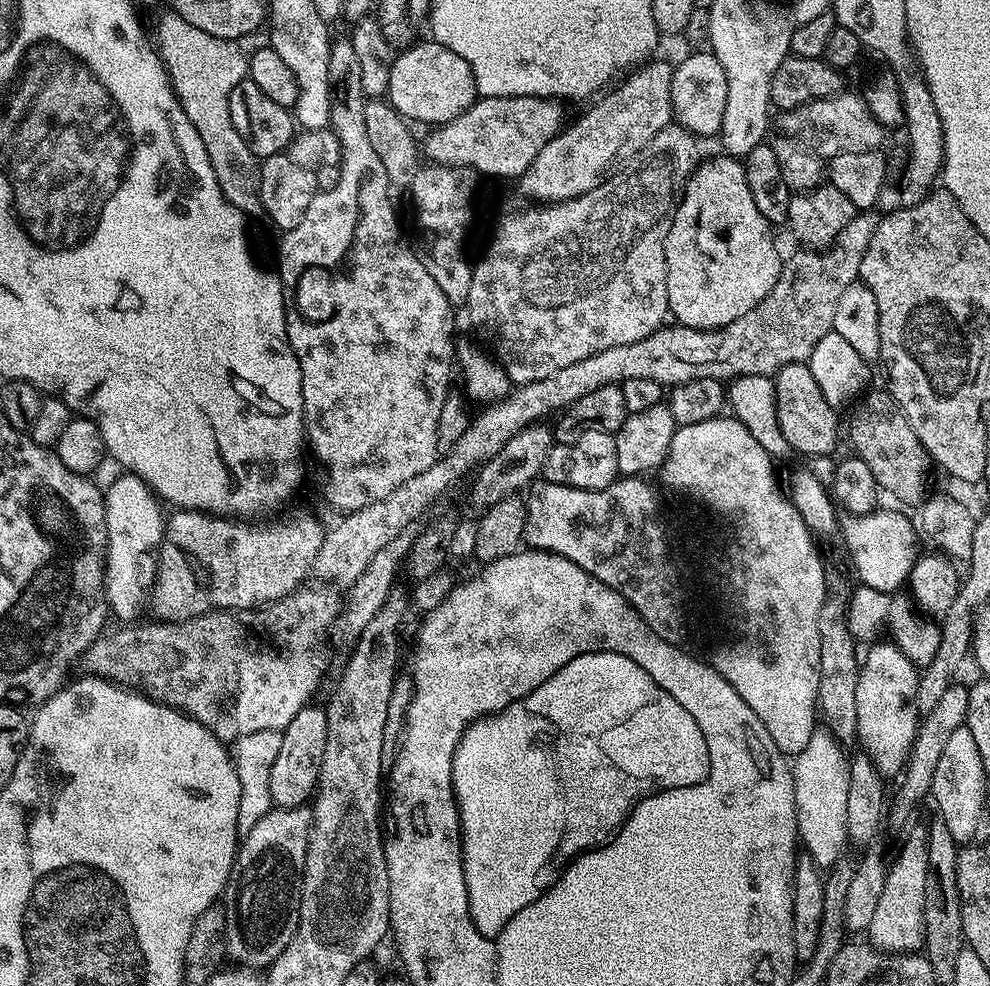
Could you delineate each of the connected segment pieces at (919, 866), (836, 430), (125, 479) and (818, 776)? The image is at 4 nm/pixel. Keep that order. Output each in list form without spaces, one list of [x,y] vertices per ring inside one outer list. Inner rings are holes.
[[[907,829],[908,837],[900,848],[892,869],[883,877],[883,888],[873,906],[873,917],[866,929],[872,947],[885,954],[912,954],[925,947],[924,908],[926,904],[928,864],[928,829]]]
[[[787,364],[782,366],[780,371],[774,376],[776,396],[778,426],[784,439],[789,443],[793,453],[801,452],[804,456],[824,456],[827,452],[832,452],[836,448],[836,439],[842,436],[842,420],[836,417],[837,409],[832,407],[830,402],[823,397],[822,390],[819,389],[818,382],[815,381],[814,374],[811,373],[809,365]]]
[[[121,474],[120,477],[114,482],[114,486],[110,486],[103,493],[104,497],[104,517],[106,518],[106,534],[108,535],[108,557],[104,560],[104,594],[106,597],[106,603],[113,613],[117,612],[118,615],[124,616],[127,612],[132,612],[136,608],[136,604],[140,603],[143,598],[145,601],[146,593],[151,589],[152,581],[154,579],[154,556],[153,553],[159,549],[163,538],[164,530],[166,527],[166,512],[163,512],[161,501],[158,499],[155,492],[144,483],[143,480],[139,480],[136,476],[131,474]]]
[[[817,727],[816,733],[806,742],[806,750],[795,756],[792,764],[794,778],[794,798],[796,799],[796,831],[803,851],[821,870],[832,869],[844,850],[849,847],[848,819],[846,818],[846,794],[850,790],[848,781],[849,757],[844,757],[845,749],[827,727]]]

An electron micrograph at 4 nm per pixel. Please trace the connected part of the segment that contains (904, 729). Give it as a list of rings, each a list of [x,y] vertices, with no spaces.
[[[876,642],[871,645],[868,657],[863,657],[856,691],[858,706],[858,726],[856,735],[858,744],[868,753],[872,767],[881,777],[901,775],[907,765],[908,753],[916,741],[918,713],[916,711],[916,682],[918,669],[916,665],[898,650],[895,644]]]

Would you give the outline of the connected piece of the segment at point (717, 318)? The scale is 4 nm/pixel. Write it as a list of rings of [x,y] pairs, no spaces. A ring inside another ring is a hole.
[[[725,154],[717,155],[713,160],[705,159],[692,173],[688,185],[684,188],[684,197],[680,199],[680,204],[676,207],[676,213],[670,226],[670,234],[666,234],[664,249],[666,250],[668,311],[673,317],[676,315],[675,323],[685,328],[724,328],[730,322],[734,322],[734,318],[742,318],[742,314],[746,314],[746,310],[754,310],[754,306],[758,306],[758,302],[762,302],[762,298],[766,298],[766,294],[770,294],[770,290],[774,290],[774,282],[778,282],[782,267],[782,255],[780,256],[775,242],[772,241],[773,225],[758,210],[758,206],[754,206],[754,197],[750,195],[750,186],[746,186],[743,163],[739,159],[733,159]]]

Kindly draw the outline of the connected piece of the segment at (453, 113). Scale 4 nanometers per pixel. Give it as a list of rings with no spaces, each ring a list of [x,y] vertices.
[[[431,38],[425,40],[425,44],[416,42],[405,47],[401,51],[404,53],[396,61],[394,59],[391,61],[390,82],[388,83],[386,99],[406,121],[425,120],[426,123],[432,124],[428,126],[439,126],[445,124],[447,120],[458,118],[458,114],[462,114],[470,105],[476,103],[478,99],[476,79],[466,60],[458,58],[458,54],[454,54],[454,50],[437,44]]]

